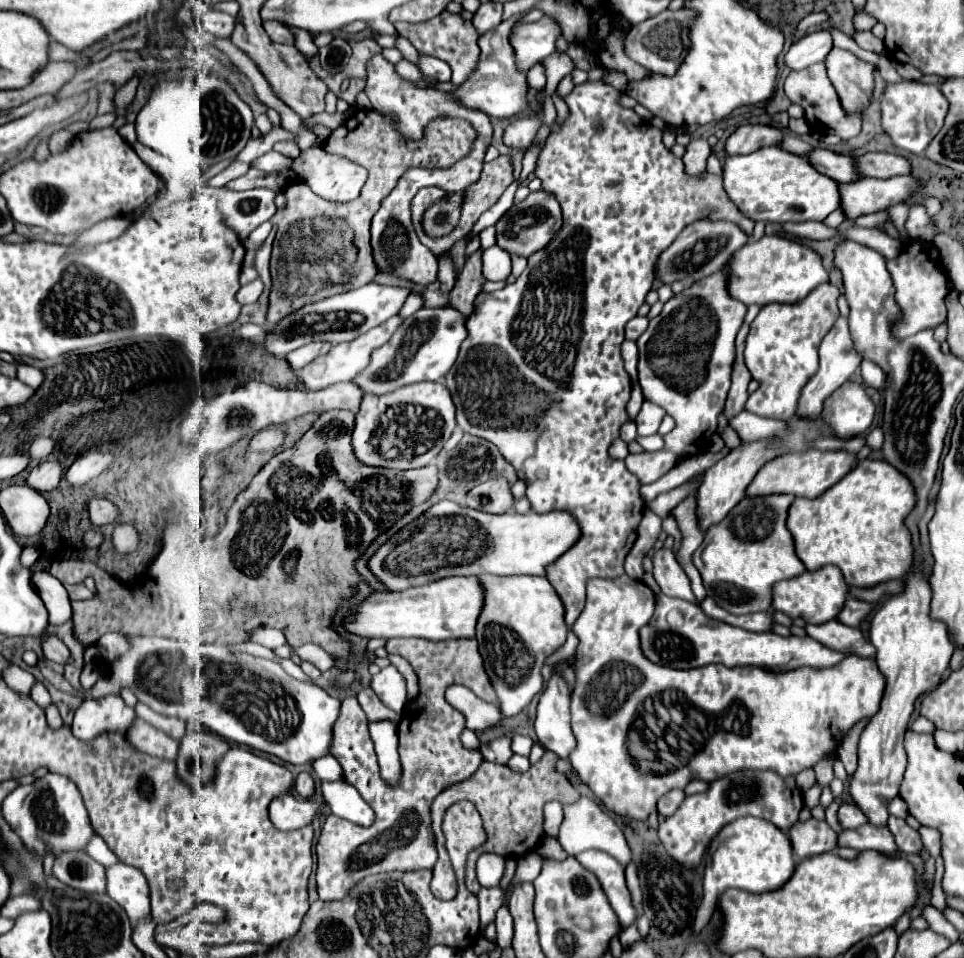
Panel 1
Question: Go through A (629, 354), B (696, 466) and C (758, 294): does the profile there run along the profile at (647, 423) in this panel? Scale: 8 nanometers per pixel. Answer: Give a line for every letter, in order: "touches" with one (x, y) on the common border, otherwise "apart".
A: apart
B: apart
C: apart

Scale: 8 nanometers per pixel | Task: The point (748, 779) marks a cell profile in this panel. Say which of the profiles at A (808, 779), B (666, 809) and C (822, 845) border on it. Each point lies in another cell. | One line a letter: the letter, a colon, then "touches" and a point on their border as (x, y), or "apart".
A: touches (797, 785)
B: touches (677, 807)
C: touches (793, 825)

